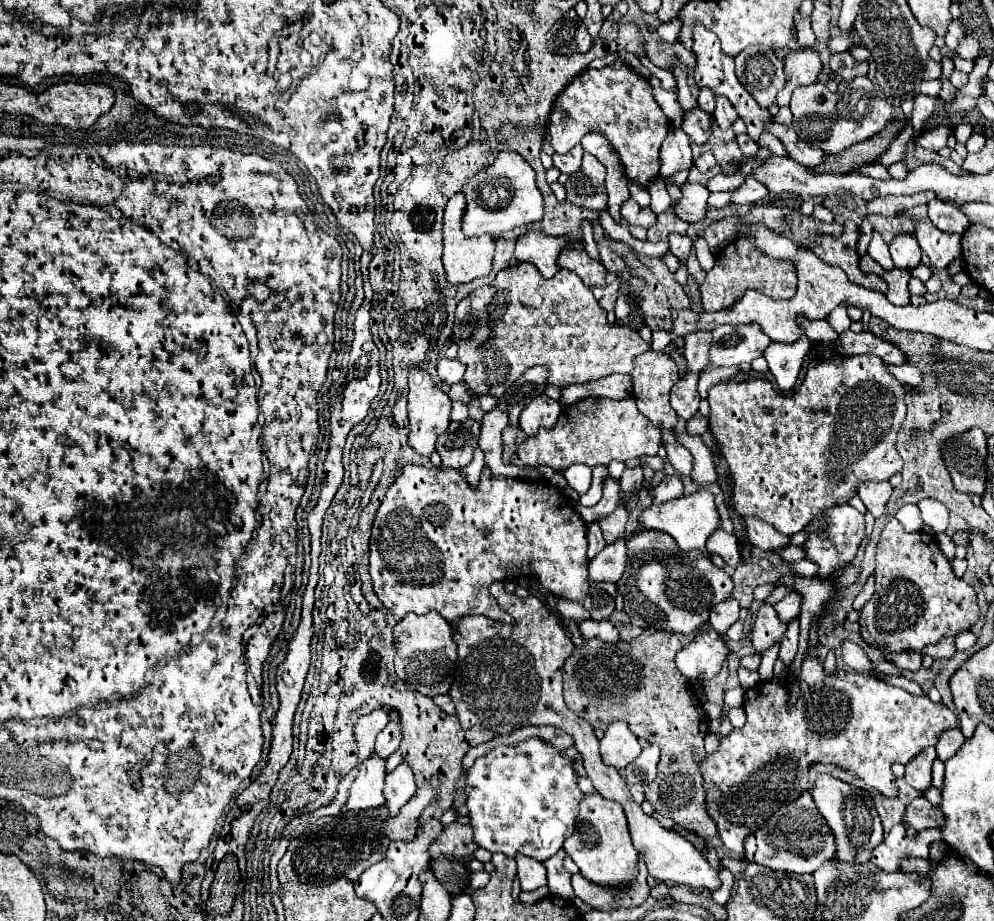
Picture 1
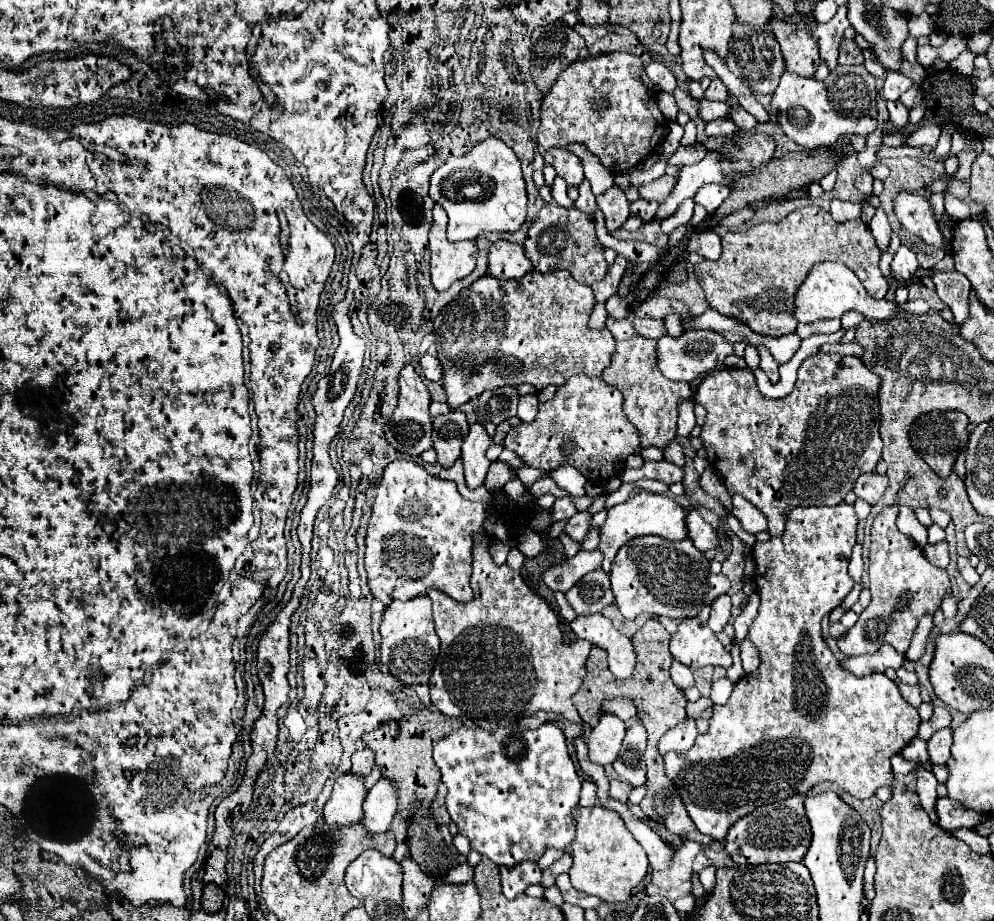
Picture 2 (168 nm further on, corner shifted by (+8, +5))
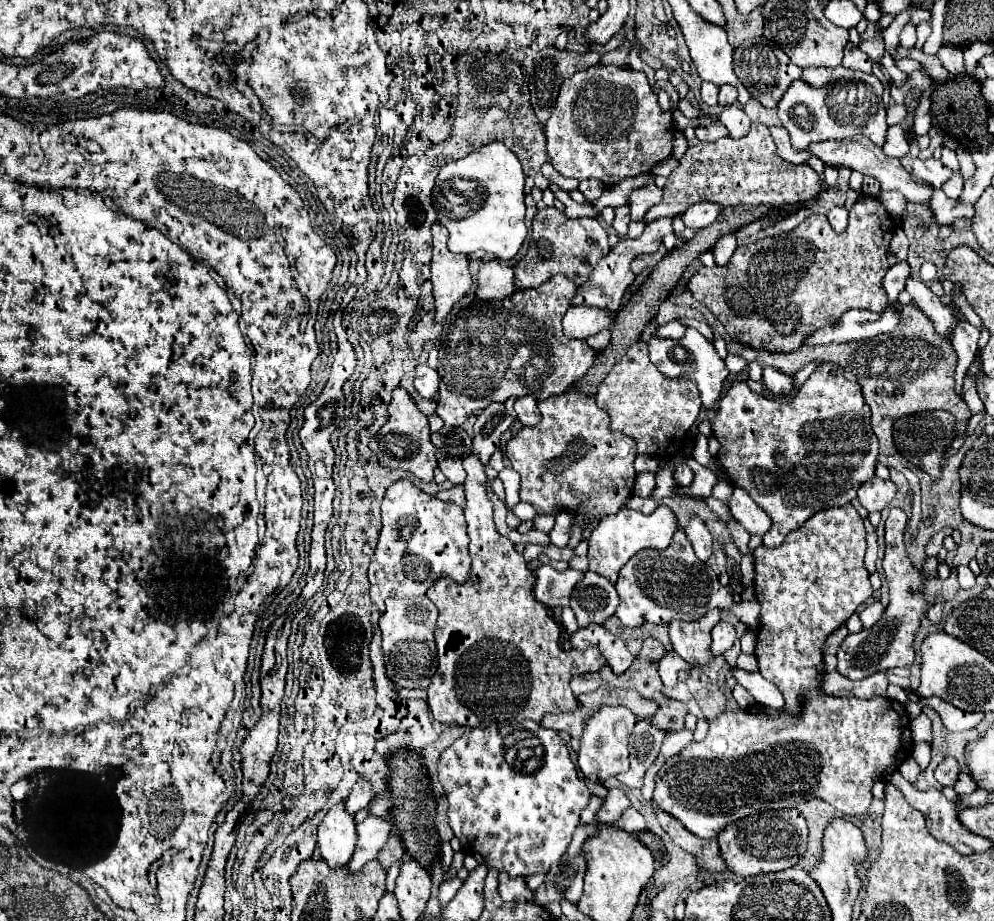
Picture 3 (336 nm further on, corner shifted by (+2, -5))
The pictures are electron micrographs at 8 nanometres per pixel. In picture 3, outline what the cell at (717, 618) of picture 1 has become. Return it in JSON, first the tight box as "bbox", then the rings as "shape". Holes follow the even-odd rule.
{"bbox":[712,622,736,656],"shape":[[[718,622],[714,628],[712,628],[712,654],[714,656],[720,656],[724,654],[732,644],[734,644],[734,638],[736,638],[736,630],[730,622]]]}

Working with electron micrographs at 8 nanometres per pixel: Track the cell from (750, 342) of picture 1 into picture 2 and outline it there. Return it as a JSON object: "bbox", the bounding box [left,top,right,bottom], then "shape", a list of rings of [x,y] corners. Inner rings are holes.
{"bbox":[656,330,732,382],"shape":[[[686,330],[684,334],[680,334],[680,338],[664,336],[658,340],[658,346],[656,346],[658,370],[668,380],[684,380],[684,382],[692,382],[694,378],[708,374],[718,364],[722,364],[728,354],[732,354],[732,344],[728,344],[714,330]]]}

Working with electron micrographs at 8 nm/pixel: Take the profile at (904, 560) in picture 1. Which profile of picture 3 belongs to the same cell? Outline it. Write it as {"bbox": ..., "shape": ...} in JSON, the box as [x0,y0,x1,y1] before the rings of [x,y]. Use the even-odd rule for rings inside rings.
{"bbox":[838,508,930,680],"shape":[[[890,508],[884,522],[886,530],[886,552],[884,552],[884,574],[888,582],[888,606],[876,626],[864,628],[856,634],[848,634],[838,648],[838,672],[850,680],[866,678],[874,672],[892,670],[896,666],[910,666],[914,662],[914,640],[920,628],[922,616],[928,612],[930,604],[922,592],[924,576],[914,568],[910,554],[904,544],[904,530],[908,526],[908,516],[900,508]]]}

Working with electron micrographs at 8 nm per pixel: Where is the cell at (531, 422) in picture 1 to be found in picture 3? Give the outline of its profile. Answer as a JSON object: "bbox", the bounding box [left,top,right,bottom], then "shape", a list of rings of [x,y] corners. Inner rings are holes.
{"bbox":[514,396,540,426],"shape":[[[522,396],[516,400],[514,410],[518,414],[518,420],[524,426],[536,426],[536,422],[540,422],[540,410],[538,410],[538,402],[532,396]]]}

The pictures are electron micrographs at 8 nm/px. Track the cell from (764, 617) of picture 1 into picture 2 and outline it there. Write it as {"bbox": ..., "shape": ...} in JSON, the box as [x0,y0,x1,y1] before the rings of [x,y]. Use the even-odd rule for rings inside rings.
{"bbox":[664,502,920,842],"shape":[[[840,502],[838,506],[806,506],[806,508],[794,508],[788,518],[786,518],[786,528],[784,534],[778,538],[770,538],[766,542],[756,542],[752,548],[752,556],[756,562],[756,570],[752,576],[752,584],[754,590],[760,596],[760,606],[758,606],[758,618],[754,620],[754,624],[748,630],[748,640],[752,640],[752,644],[756,644],[756,648],[760,650],[760,666],[756,672],[752,674],[744,674],[736,686],[732,696],[728,698],[726,704],[714,704],[712,706],[712,718],[710,718],[710,728],[706,734],[700,734],[696,738],[696,744],[688,750],[688,752],[666,752],[664,754],[664,772],[666,776],[674,782],[676,790],[682,788],[680,798],[688,810],[690,820],[694,822],[694,826],[702,832],[708,834],[712,840],[722,842],[722,836],[726,836],[726,828],[730,828],[730,824],[734,824],[734,820],[738,820],[738,816],[746,816],[746,812],[752,812],[758,806],[770,804],[770,802],[778,802],[778,800],[786,800],[794,794],[806,794],[808,790],[812,790],[814,786],[822,784],[822,782],[834,782],[838,784],[844,792],[852,794],[858,800],[866,800],[870,796],[874,796],[876,788],[886,786],[886,780],[890,780],[892,768],[888,768],[888,760],[898,754],[912,738],[916,738],[918,734],[918,726],[920,726],[920,716],[918,710],[912,708],[902,696],[898,686],[886,676],[886,674],[868,674],[868,676],[854,676],[846,670],[840,668],[840,662],[834,658],[834,654],[830,652],[830,648],[824,644],[822,634],[820,634],[820,622],[824,616],[828,616],[836,606],[842,604],[842,600],[848,596],[848,592],[854,586],[854,580],[848,574],[848,562],[850,562],[850,554],[852,548],[856,544],[856,526],[858,526],[858,518],[856,512],[850,504]]]}

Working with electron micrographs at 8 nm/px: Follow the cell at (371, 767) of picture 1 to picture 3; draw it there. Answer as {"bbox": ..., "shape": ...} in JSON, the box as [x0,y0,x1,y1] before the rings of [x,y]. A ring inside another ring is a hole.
{"bbox":[318,802,356,868],"shape":[[[338,802],[328,810],[318,826],[318,850],[330,868],[348,864],[352,850],[356,848],[356,820],[346,812],[344,802]]]}

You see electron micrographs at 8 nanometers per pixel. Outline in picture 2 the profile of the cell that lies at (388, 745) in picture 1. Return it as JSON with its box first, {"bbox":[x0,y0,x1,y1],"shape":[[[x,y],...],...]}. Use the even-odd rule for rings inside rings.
{"bbox":[352,748,374,776],"shape":[[[360,748],[356,750],[356,754],[352,756],[352,770],[356,776],[368,776],[370,770],[374,766],[374,752],[370,748]]]}

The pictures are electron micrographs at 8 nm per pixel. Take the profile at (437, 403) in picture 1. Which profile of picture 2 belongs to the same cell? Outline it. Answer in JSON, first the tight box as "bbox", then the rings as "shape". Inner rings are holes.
{"bbox":[384,364,432,458],"shape":[[[406,364],[402,370],[400,370],[400,376],[398,376],[398,406],[394,410],[394,414],[388,418],[388,424],[384,426],[384,436],[388,440],[388,444],[392,448],[396,448],[398,452],[402,454],[408,454],[412,458],[420,456],[424,450],[432,448],[432,438],[430,438],[430,432],[432,432],[432,418],[430,418],[430,394],[428,394],[428,388],[424,386],[422,378],[414,372],[414,366],[412,364]]]}

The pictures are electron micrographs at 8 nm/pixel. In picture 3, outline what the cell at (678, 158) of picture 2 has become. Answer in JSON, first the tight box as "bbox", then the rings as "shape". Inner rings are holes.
{"bbox":[652,156,678,176],"shape":[[[668,156],[664,162],[660,162],[658,166],[654,166],[652,172],[654,172],[656,176],[670,176],[670,172],[672,172],[674,168],[678,168],[678,160],[676,160],[674,156]]]}

